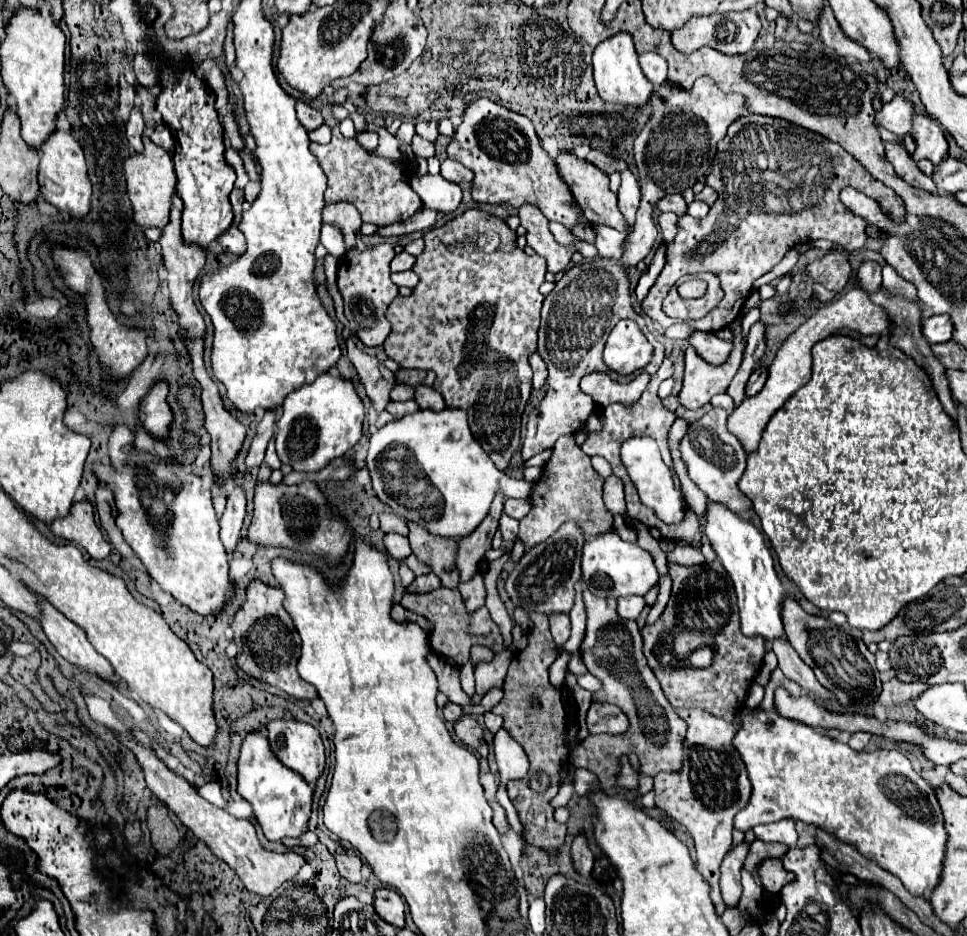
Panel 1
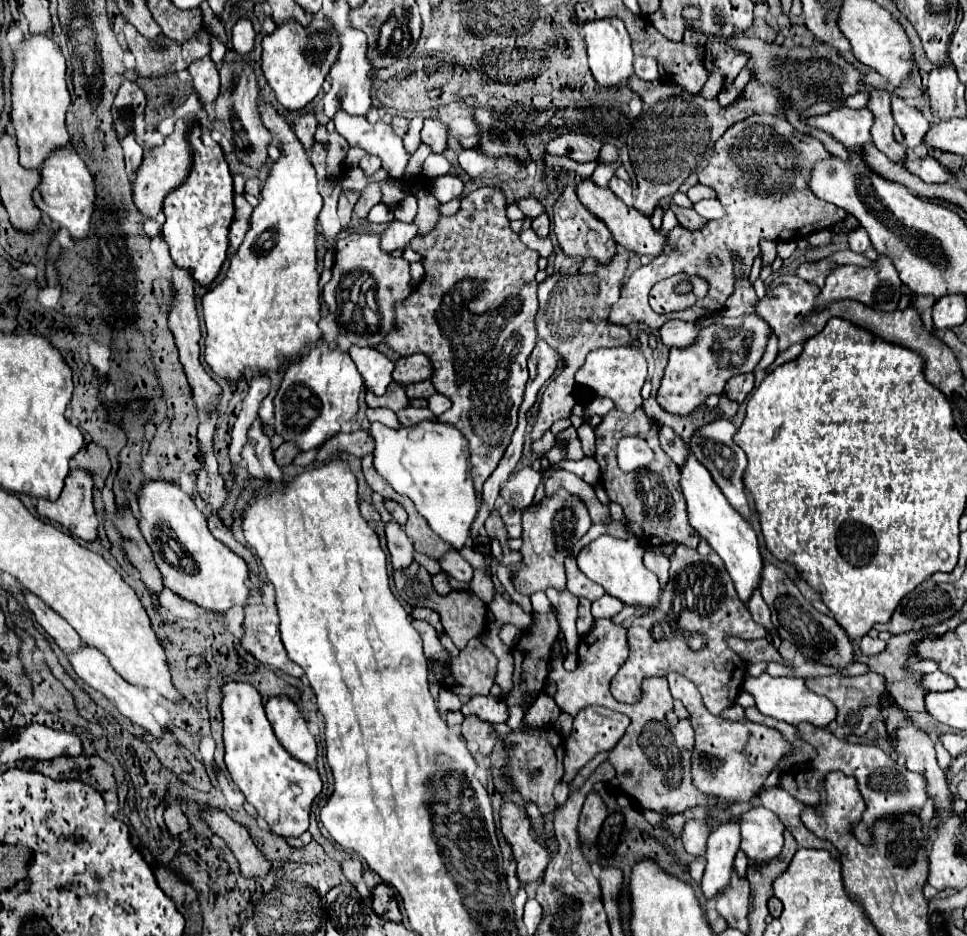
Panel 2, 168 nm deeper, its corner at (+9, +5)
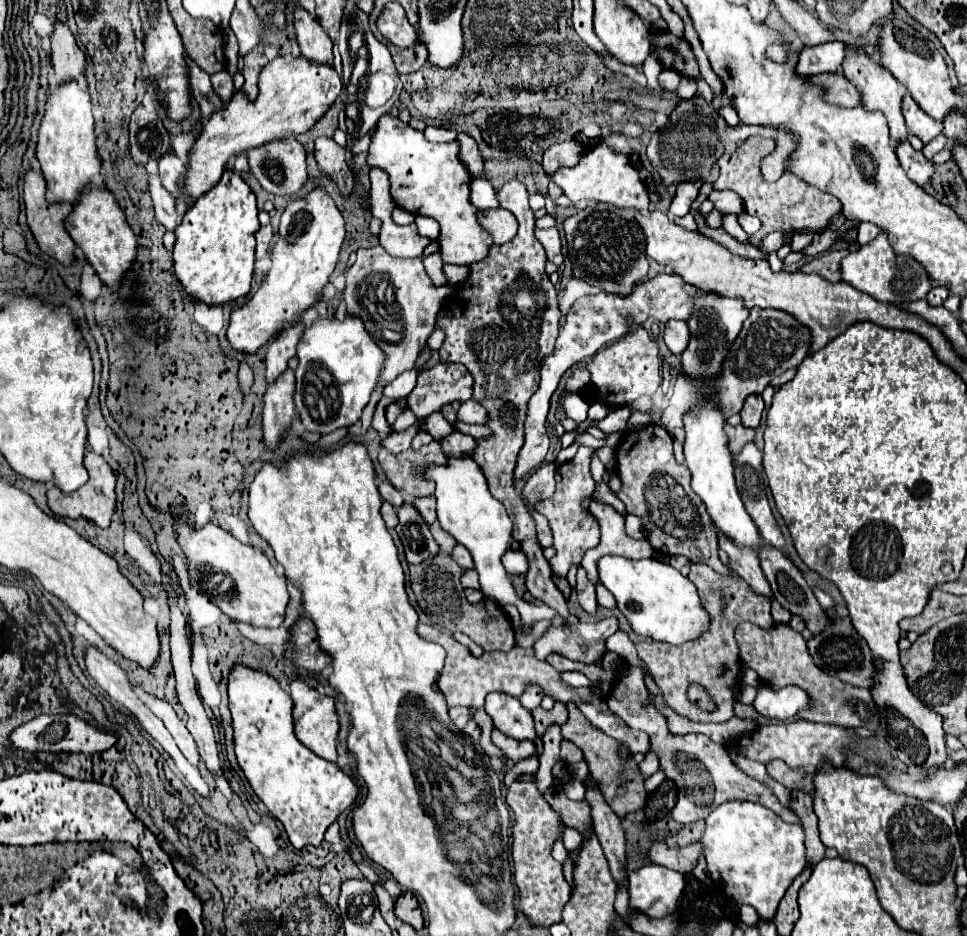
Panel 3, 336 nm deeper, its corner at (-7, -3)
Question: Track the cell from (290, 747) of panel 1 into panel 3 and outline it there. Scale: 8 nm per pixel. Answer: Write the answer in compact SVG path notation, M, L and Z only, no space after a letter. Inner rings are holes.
M302 681L290 683L290 697L294 701L294 733L300 743L326 761L336 761L336 737L338 737L338 717L334 711L334 699L322 697L316 689L310 689Z

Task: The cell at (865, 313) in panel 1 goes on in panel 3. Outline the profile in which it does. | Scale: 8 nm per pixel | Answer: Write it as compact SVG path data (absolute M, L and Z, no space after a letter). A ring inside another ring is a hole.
M880 231L880 235L870 245L860 247L858 253L850 253L842 259L842 281L872 295L874 299L880 299L882 303L892 305L904 305L924 299L926 293L932 289L926 271L912 257L896 255L888 245L884 231Z

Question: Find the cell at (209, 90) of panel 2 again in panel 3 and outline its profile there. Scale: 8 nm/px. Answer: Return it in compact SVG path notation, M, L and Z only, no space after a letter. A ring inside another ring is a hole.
M224 69L224 71L218 71L218 73L210 75L210 79L212 79L212 87L214 87L214 91L220 95L220 99L224 99L224 103L228 103L230 97L234 95L232 75Z

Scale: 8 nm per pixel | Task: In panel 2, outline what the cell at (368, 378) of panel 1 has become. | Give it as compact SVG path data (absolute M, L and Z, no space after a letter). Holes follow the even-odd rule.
M390 383L388 391L382 397L376 397L374 393L366 391L366 403L368 403L368 407L388 407L394 413L398 413L400 409L410 407L410 401L408 401L404 389L400 385L396 385L396 383Z

